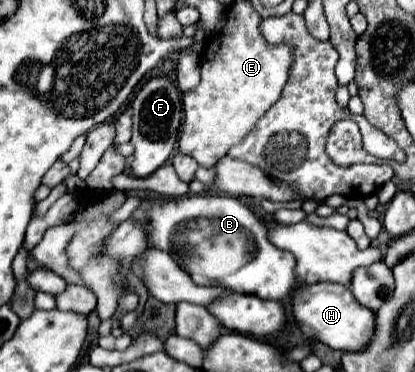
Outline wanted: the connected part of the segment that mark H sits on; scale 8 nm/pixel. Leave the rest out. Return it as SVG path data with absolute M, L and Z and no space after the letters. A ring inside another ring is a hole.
M303 283L291 297L291 311L307 339L321 341L339 351L361 351L369 343L375 327L373 313L353 299L349 287L341 287L339 283Z

